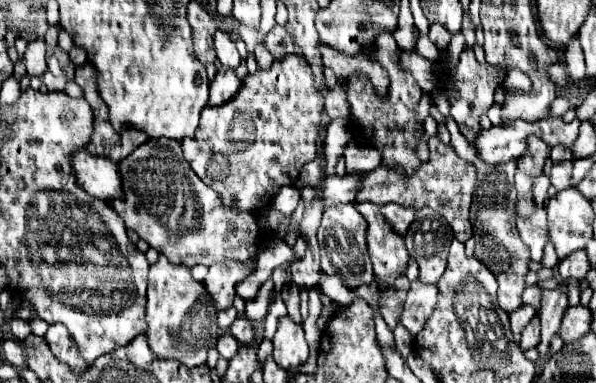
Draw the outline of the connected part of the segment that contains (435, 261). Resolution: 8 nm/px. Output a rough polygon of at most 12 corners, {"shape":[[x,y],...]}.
{"shape":[[407,231],[405,245],[419,265],[419,281],[433,285],[447,265],[453,233]]}

